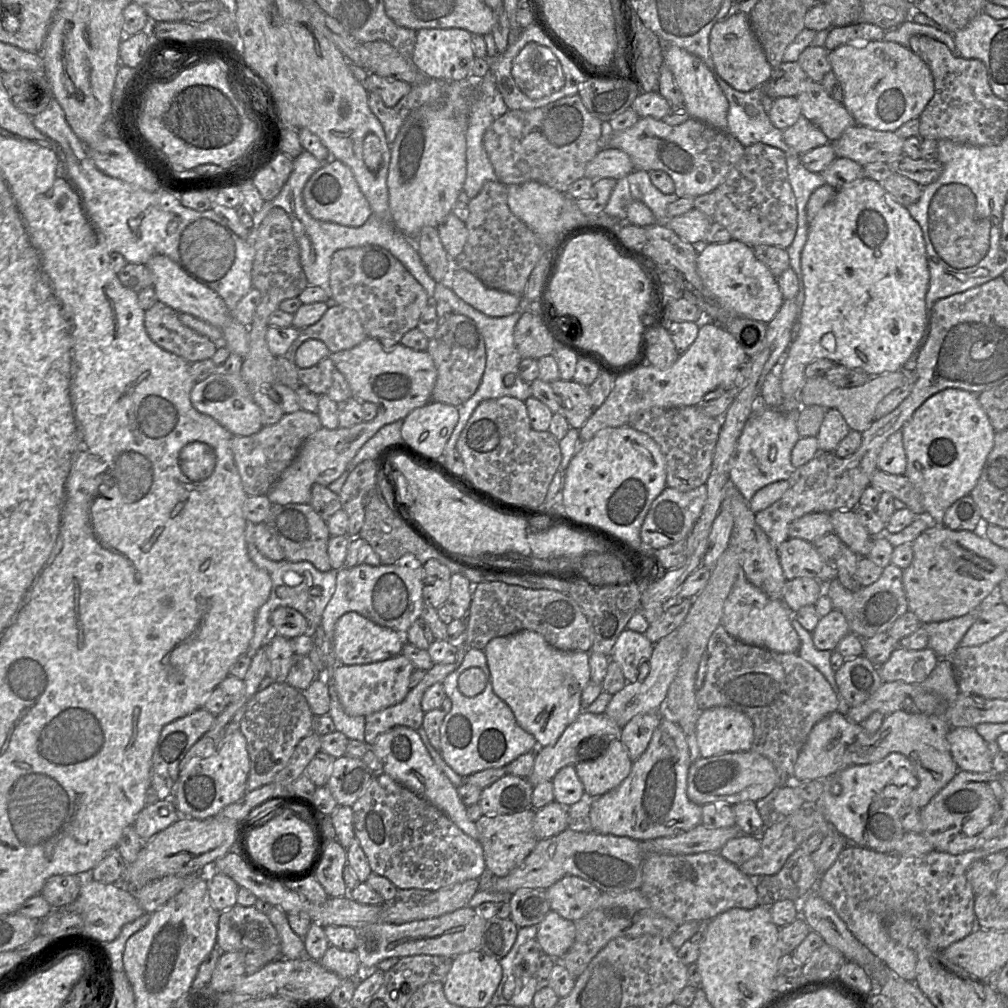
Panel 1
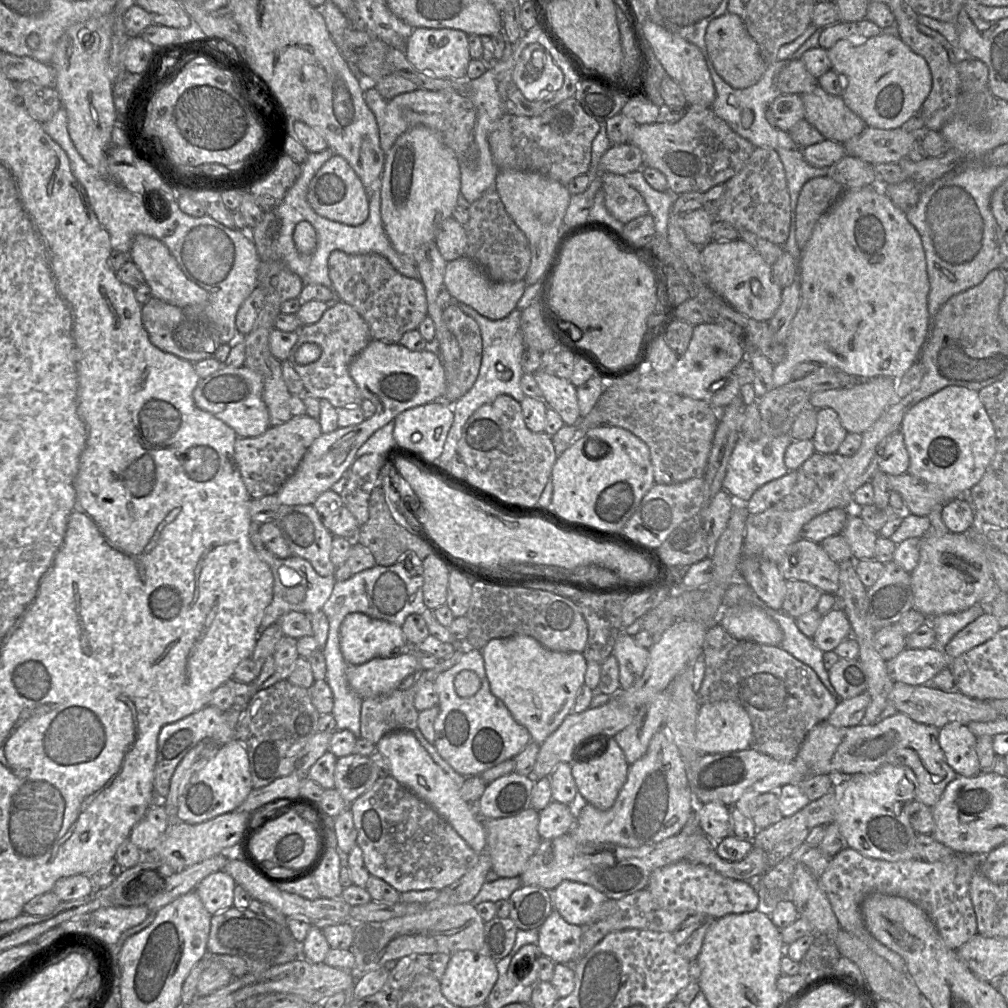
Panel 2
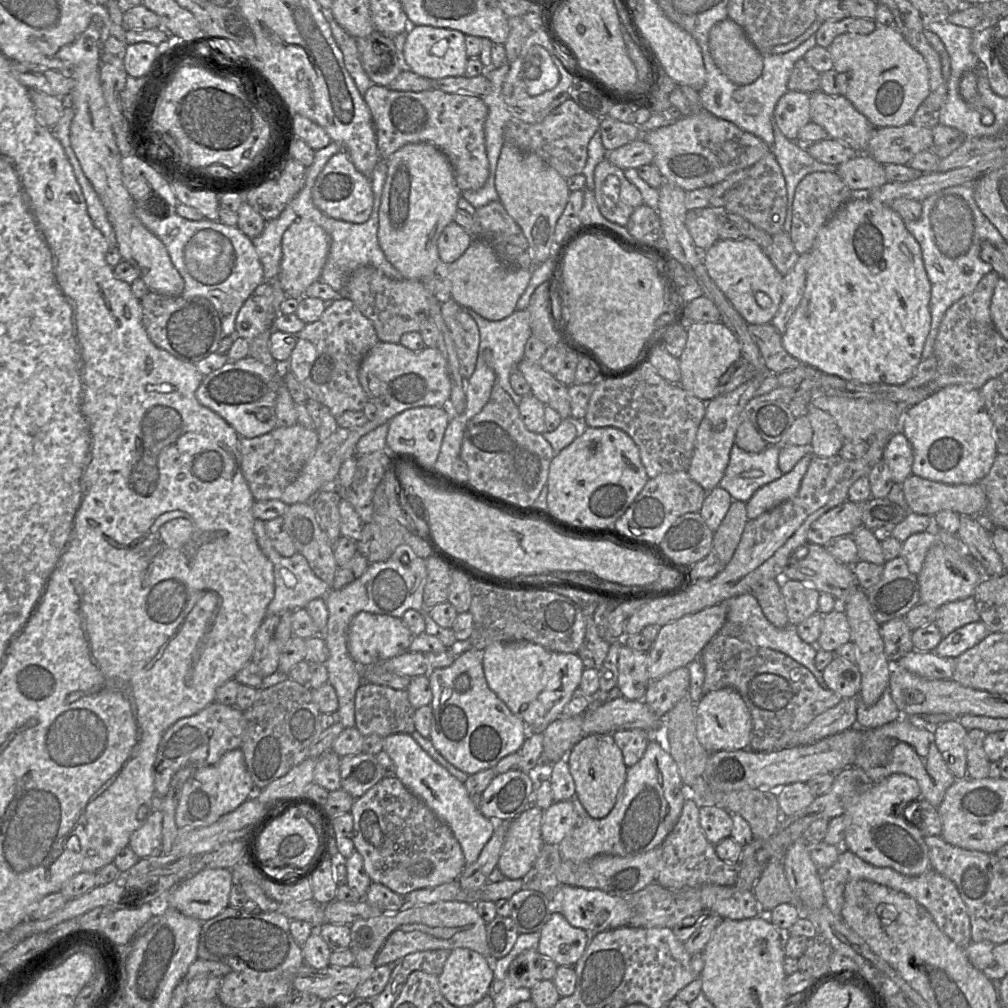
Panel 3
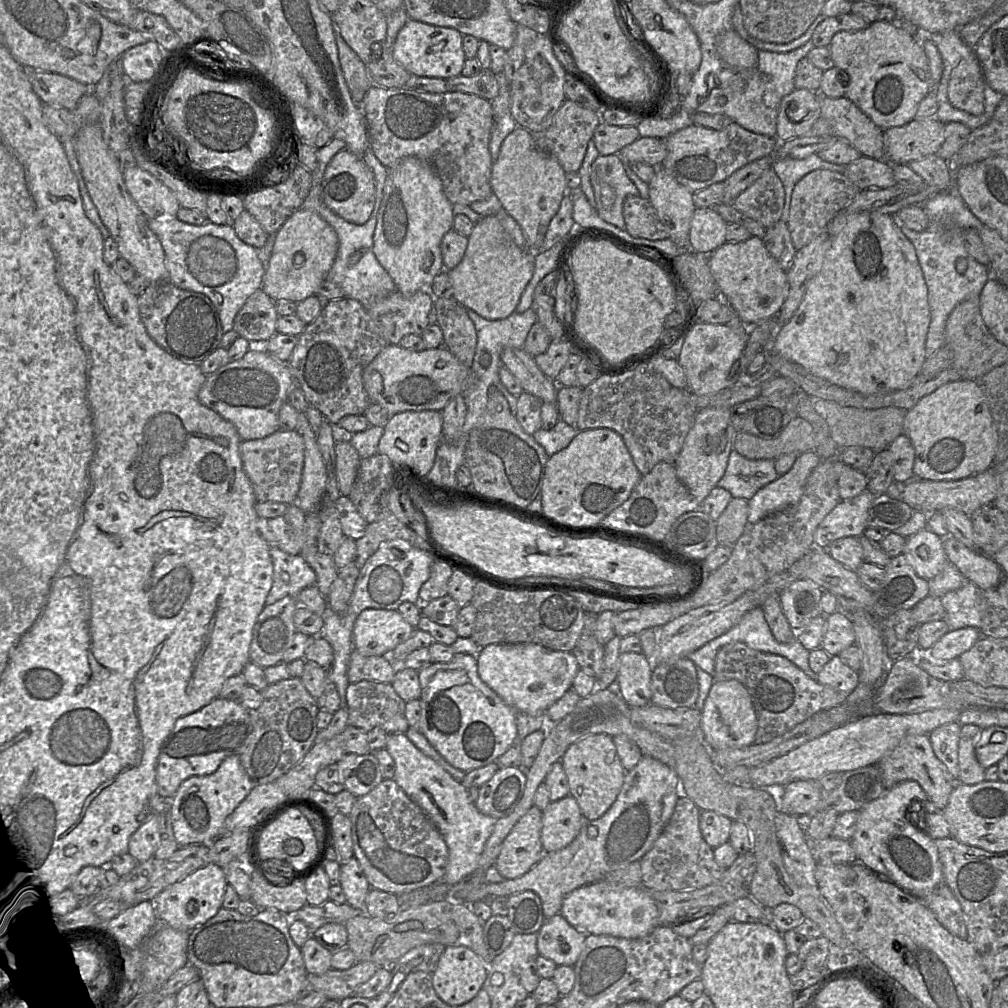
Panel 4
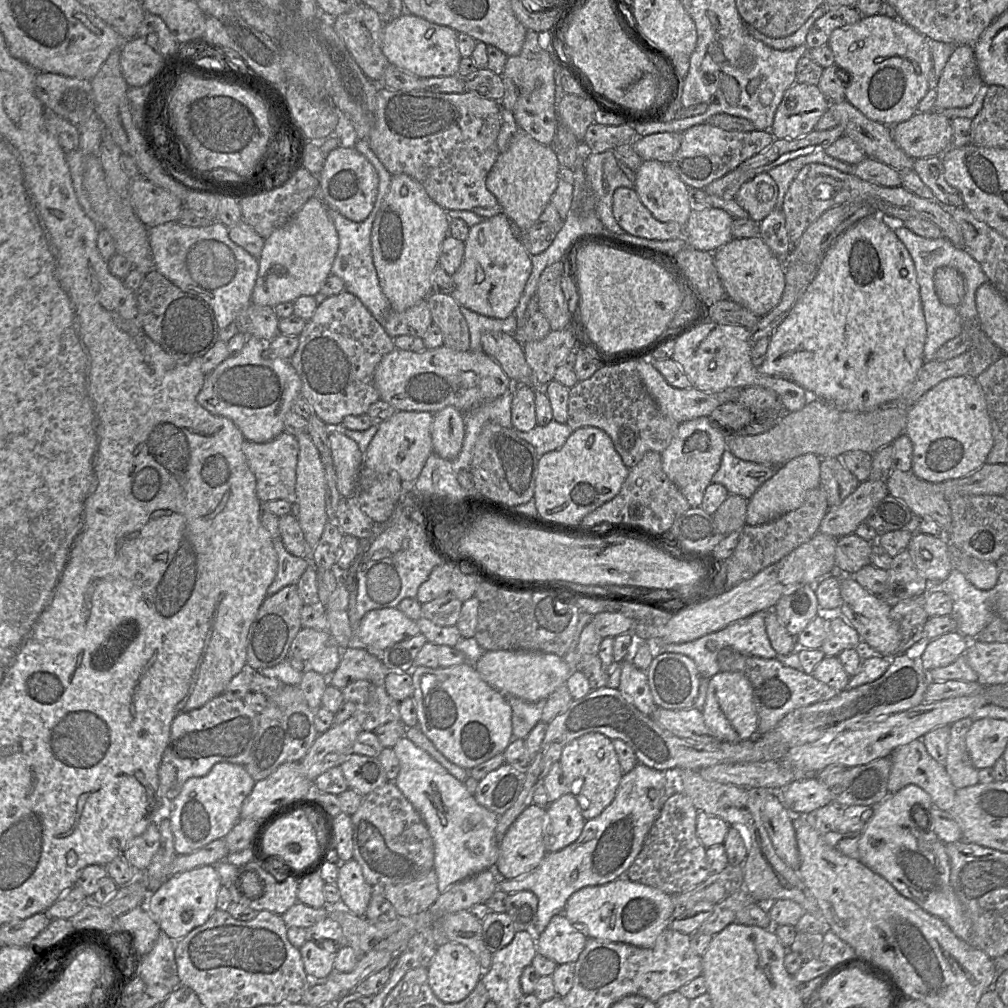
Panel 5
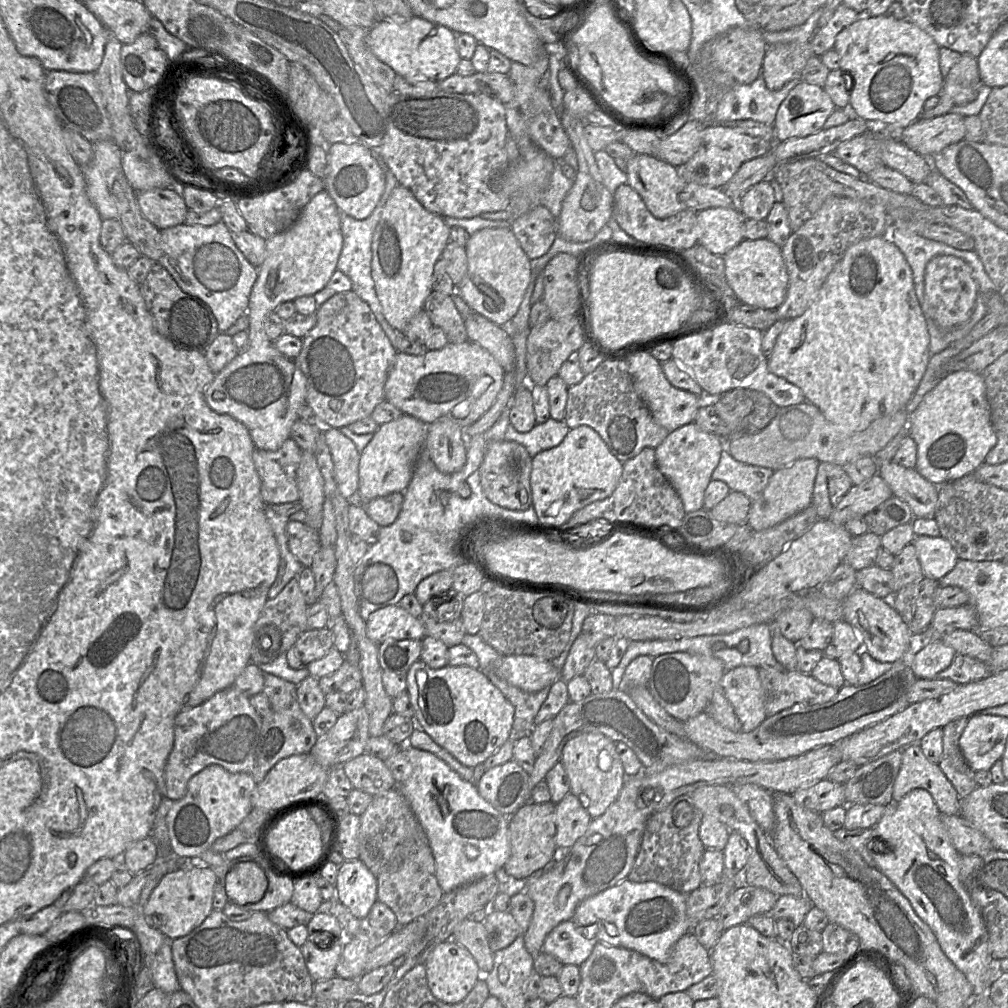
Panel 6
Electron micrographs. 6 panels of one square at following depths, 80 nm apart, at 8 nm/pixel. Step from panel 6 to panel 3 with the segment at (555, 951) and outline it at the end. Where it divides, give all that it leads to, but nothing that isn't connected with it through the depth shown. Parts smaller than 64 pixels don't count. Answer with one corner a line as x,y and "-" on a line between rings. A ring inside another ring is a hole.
555,909
540,930
537,951
558,966
574,966
587,947
590,937
587,931
572,926

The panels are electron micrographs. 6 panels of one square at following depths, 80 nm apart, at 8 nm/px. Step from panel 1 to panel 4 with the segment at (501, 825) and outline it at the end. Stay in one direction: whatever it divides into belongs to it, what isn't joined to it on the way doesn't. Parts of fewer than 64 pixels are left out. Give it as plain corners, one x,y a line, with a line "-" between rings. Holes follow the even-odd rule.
531,806
503,841
494,867
504,879
524,875
544,855
541,843
542,814
538,807

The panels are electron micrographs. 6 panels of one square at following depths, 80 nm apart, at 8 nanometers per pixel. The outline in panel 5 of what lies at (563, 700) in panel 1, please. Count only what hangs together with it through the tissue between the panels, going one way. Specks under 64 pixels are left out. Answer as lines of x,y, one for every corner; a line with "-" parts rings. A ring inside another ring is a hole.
528,650
485,651
474,666
481,678
502,695
528,702
547,699
555,689
566,684
572,672
564,657

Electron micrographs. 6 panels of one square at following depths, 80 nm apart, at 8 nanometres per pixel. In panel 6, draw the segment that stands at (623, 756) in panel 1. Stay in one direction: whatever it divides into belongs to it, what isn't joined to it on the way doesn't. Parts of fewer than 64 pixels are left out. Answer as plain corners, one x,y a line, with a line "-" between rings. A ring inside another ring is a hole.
599,732
579,734
568,740
560,762
569,778
570,793
579,798
592,819
601,816
617,799
627,779
616,743

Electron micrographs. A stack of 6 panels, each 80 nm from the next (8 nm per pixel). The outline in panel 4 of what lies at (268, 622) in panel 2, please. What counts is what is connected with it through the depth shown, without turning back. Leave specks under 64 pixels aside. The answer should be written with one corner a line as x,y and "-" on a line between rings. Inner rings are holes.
257,517
257,528
269,547
273,563
273,584
266,605
286,596
297,597
303,589
316,585
317,576
301,555
289,555
278,547
267,518

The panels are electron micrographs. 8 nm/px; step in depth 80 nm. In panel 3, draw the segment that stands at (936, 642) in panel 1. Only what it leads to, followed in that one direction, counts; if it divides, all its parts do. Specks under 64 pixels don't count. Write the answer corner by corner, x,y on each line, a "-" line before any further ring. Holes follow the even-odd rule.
974,596
952,601
937,608
934,623
939,628
942,638
948,636
954,630
981,620
977,611

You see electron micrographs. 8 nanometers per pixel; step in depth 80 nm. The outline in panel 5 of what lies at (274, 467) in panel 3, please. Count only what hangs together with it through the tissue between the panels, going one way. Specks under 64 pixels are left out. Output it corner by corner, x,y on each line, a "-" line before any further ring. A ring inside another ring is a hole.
283,431
276,438
265,443
245,441
243,451
249,467
256,477
256,493
261,503
282,499
294,504
296,501
296,468
299,454
297,438

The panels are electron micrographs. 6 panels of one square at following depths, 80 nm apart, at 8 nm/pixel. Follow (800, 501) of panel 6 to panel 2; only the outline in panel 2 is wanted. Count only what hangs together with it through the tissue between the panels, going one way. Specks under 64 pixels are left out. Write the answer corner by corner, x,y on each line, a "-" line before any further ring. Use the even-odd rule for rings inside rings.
797,470
789,471
786,475
758,488
745,505
747,514
755,515
762,513
779,502
791,492
796,479

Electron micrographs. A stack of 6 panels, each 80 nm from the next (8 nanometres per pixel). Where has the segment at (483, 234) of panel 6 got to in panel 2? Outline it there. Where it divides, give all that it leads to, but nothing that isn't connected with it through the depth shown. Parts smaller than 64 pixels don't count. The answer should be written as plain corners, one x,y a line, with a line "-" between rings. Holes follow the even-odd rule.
466,255
448,262
444,274
444,286
455,300
464,303
490,320
501,320
516,309
517,303
526,289
525,280
516,282
496,282

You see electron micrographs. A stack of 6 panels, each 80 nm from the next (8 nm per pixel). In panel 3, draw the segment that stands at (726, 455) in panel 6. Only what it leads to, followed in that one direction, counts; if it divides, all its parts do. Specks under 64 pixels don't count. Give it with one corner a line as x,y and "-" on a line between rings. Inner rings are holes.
734,444
730,452
728,467
719,482
719,487
725,489
733,500
747,503
759,488
784,475
778,466
780,450
779,445
768,445
760,453
749,453

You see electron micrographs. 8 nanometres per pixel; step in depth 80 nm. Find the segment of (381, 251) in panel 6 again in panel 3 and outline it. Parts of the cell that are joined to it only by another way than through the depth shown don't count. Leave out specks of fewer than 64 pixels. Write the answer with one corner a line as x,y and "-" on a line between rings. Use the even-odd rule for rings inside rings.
430,143
407,144
386,160
387,175
383,186
380,208
378,243
386,259
406,280
430,278
441,270
438,238
452,221
458,209
461,190
457,186
452,166
447,157

